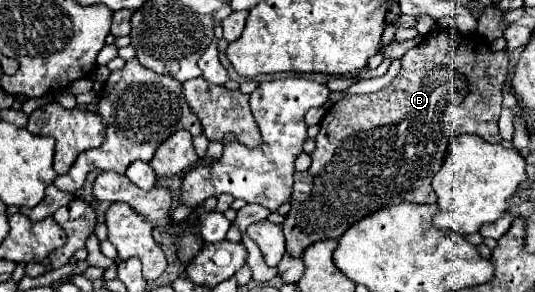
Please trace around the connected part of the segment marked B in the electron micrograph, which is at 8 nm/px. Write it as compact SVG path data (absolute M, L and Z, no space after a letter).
M450 26L450 28L438 28L432 30L428 36L422 38L420 44L416 44L414 48L410 48L404 54L402 60L402 70L398 72L398 76L384 86L378 92L372 94L352 94L342 98L338 104L334 104L326 116L322 118L322 126L320 126L320 134L316 136L316 150L310 154L312 156L312 166L306 172L296 172L294 174L294 192L292 192L292 208L282 224L284 228L284 236L286 236L286 250L292 256L300 256L310 244L318 242L318 240L326 240L326 238L340 238L352 224L360 222L364 216L380 210L380 208L388 208L392 204L402 204L402 202L414 202L414 204L436 204L436 194L430 186L432 176L440 170L442 158L444 158L444 142L448 144L452 138L468 132L468 134L476 134L492 144L500 144L502 136L498 132L498 118L502 112L502 88L508 76L508 52L492 52L490 44L486 44L478 34L460 34L458 28Z

